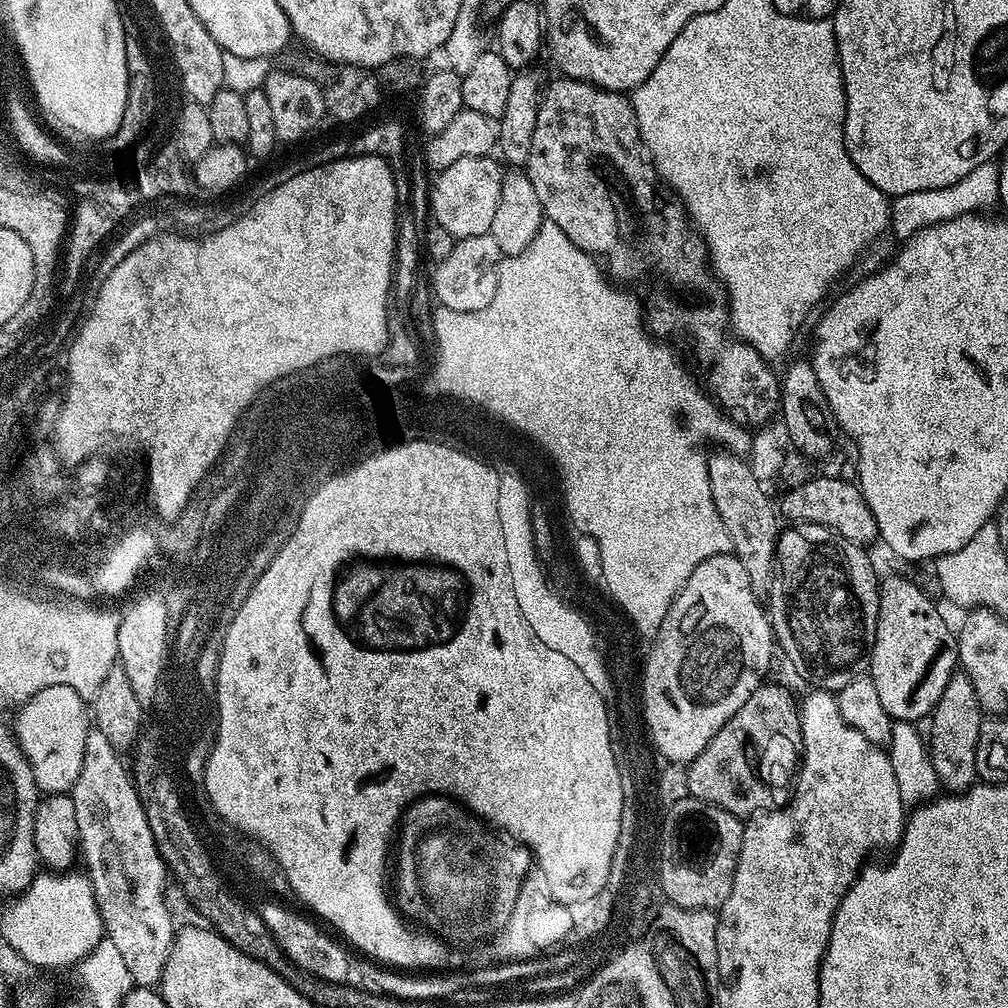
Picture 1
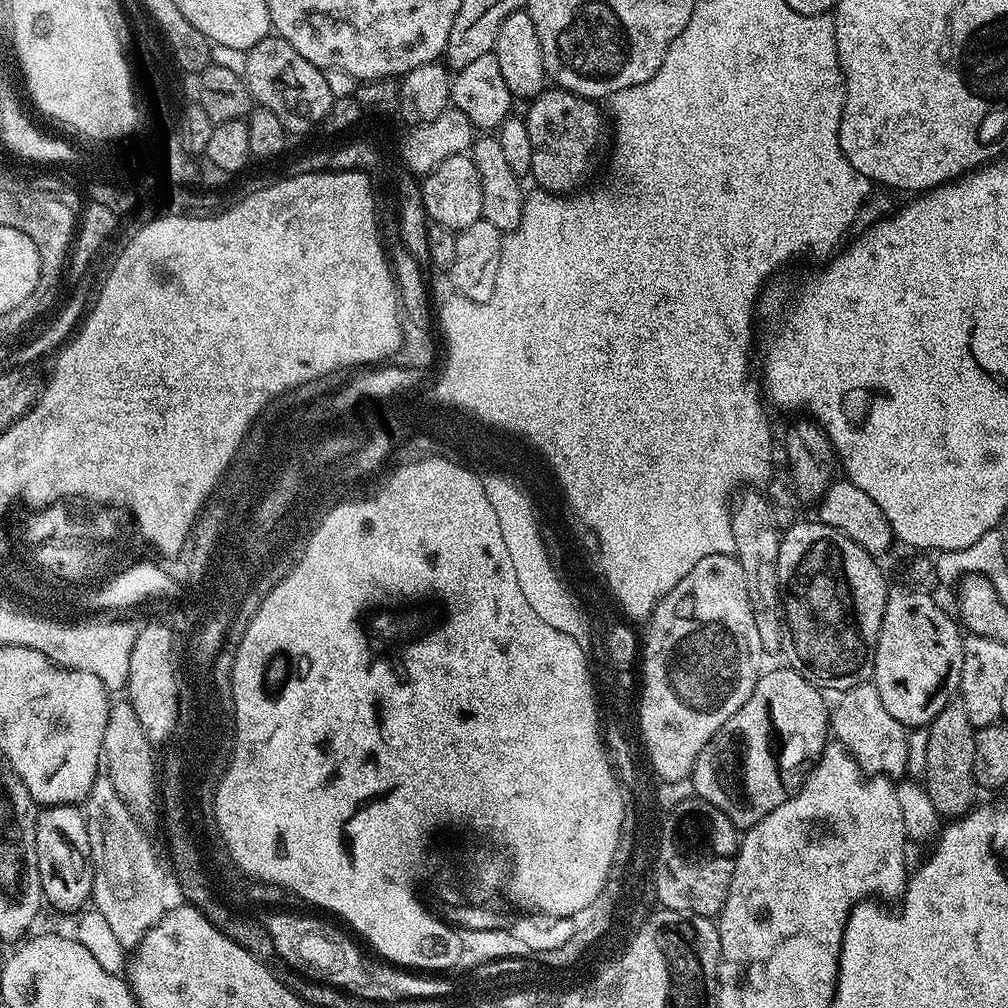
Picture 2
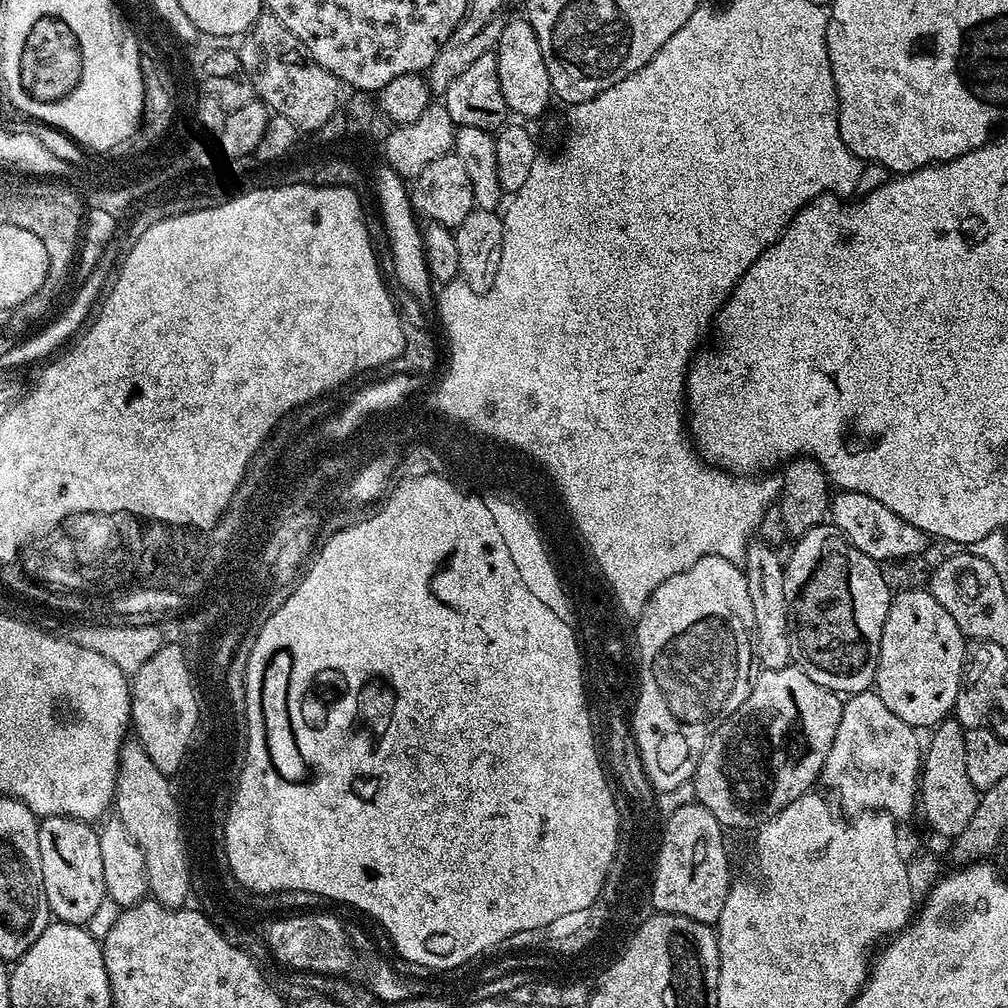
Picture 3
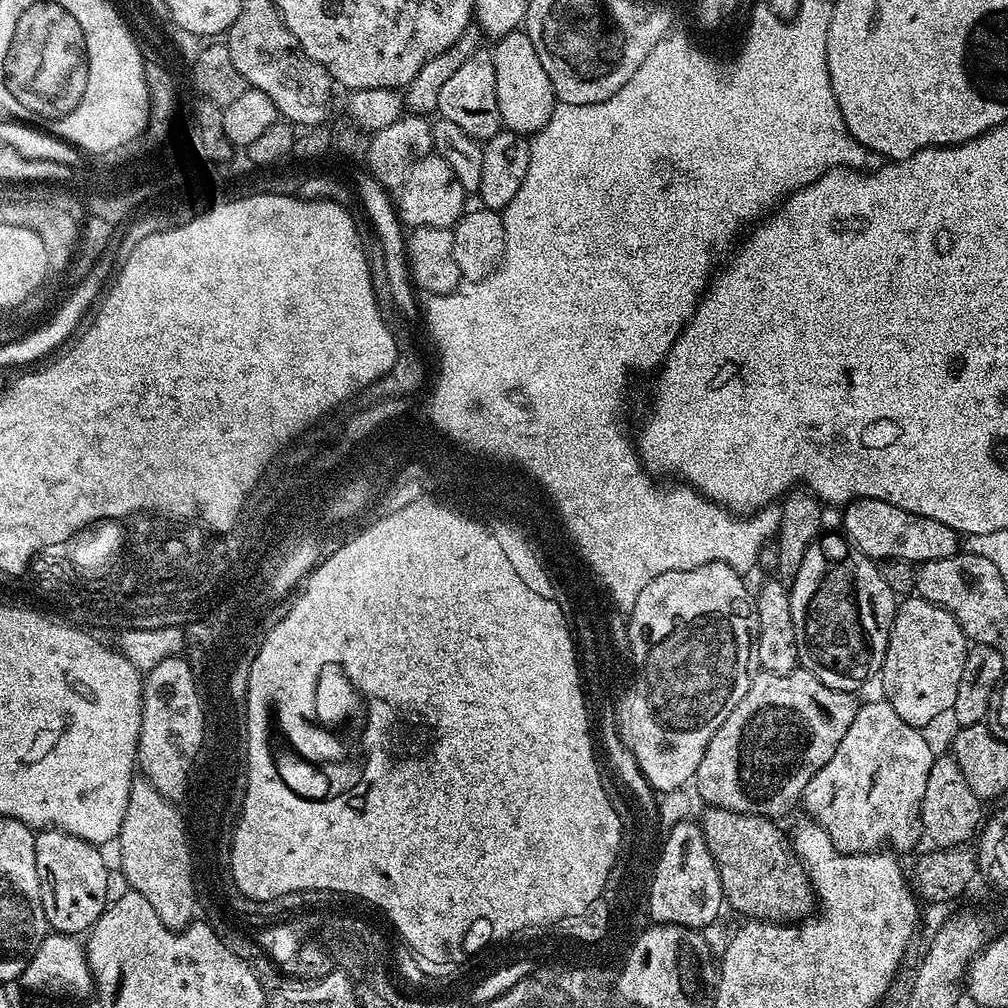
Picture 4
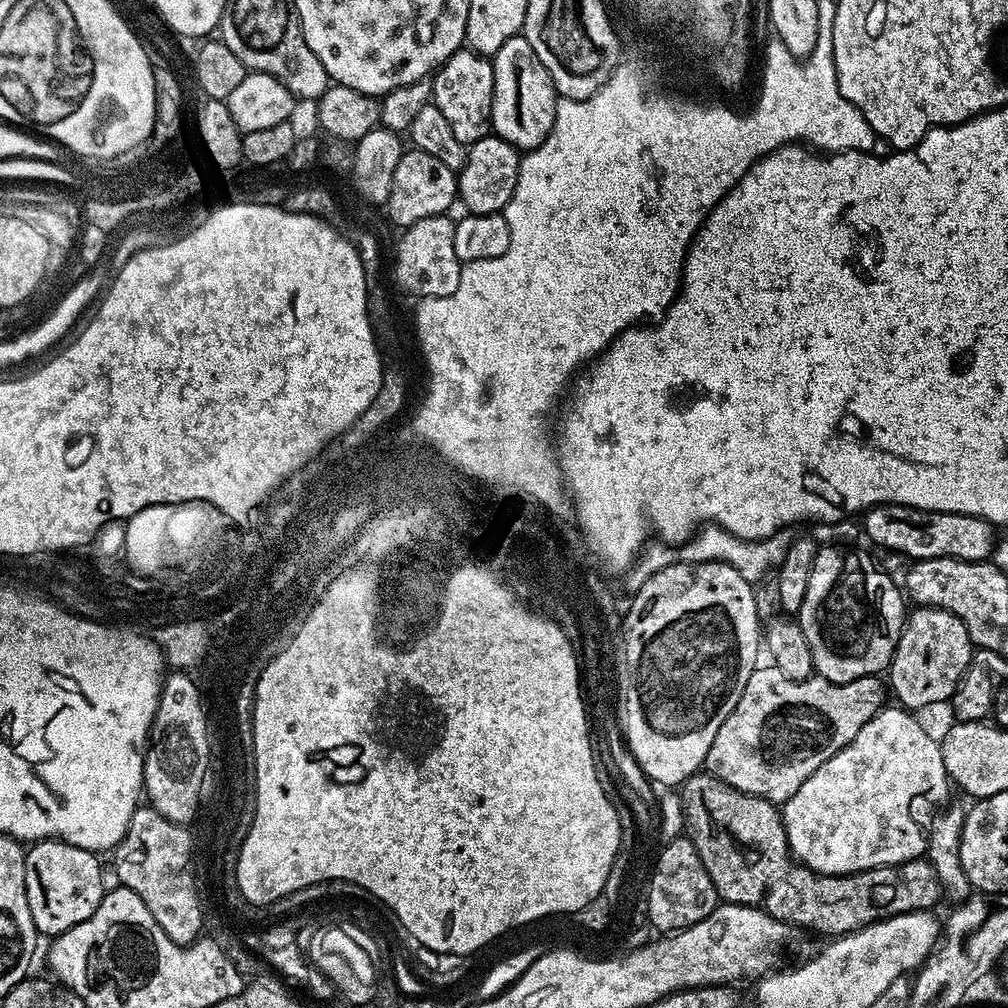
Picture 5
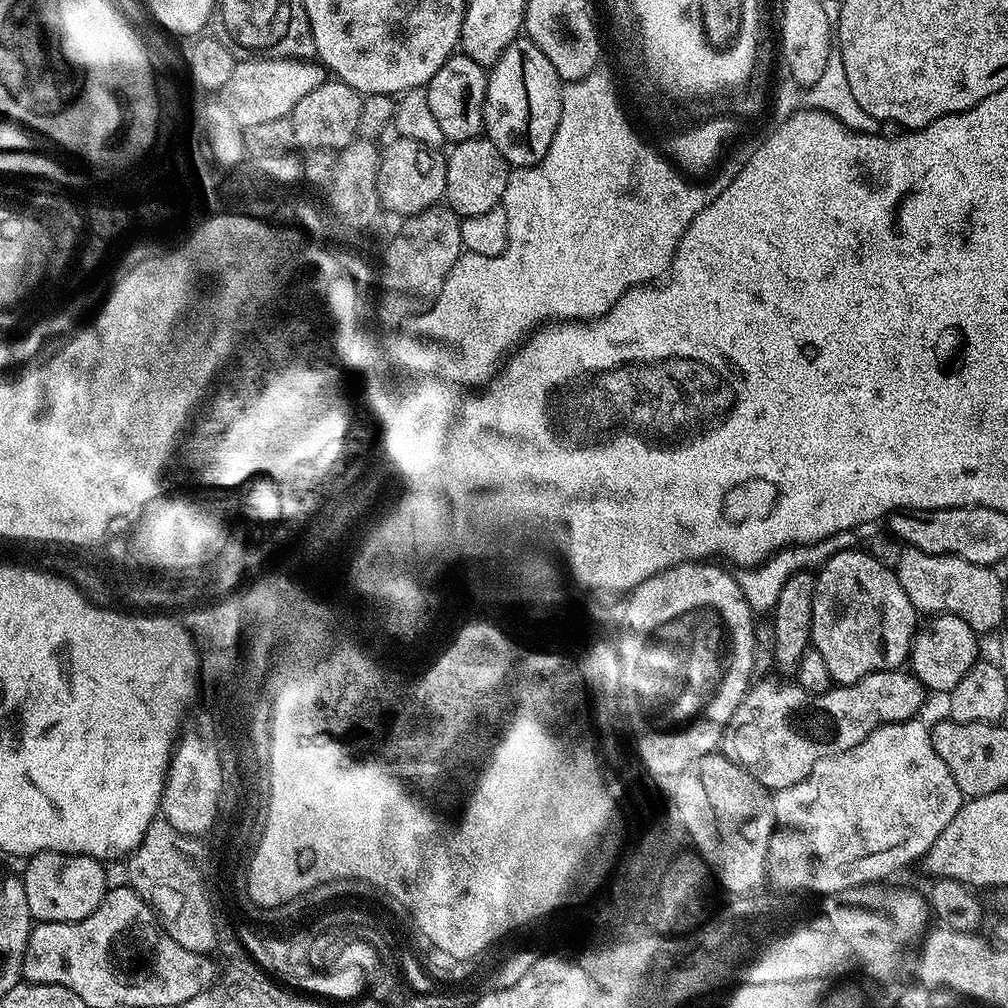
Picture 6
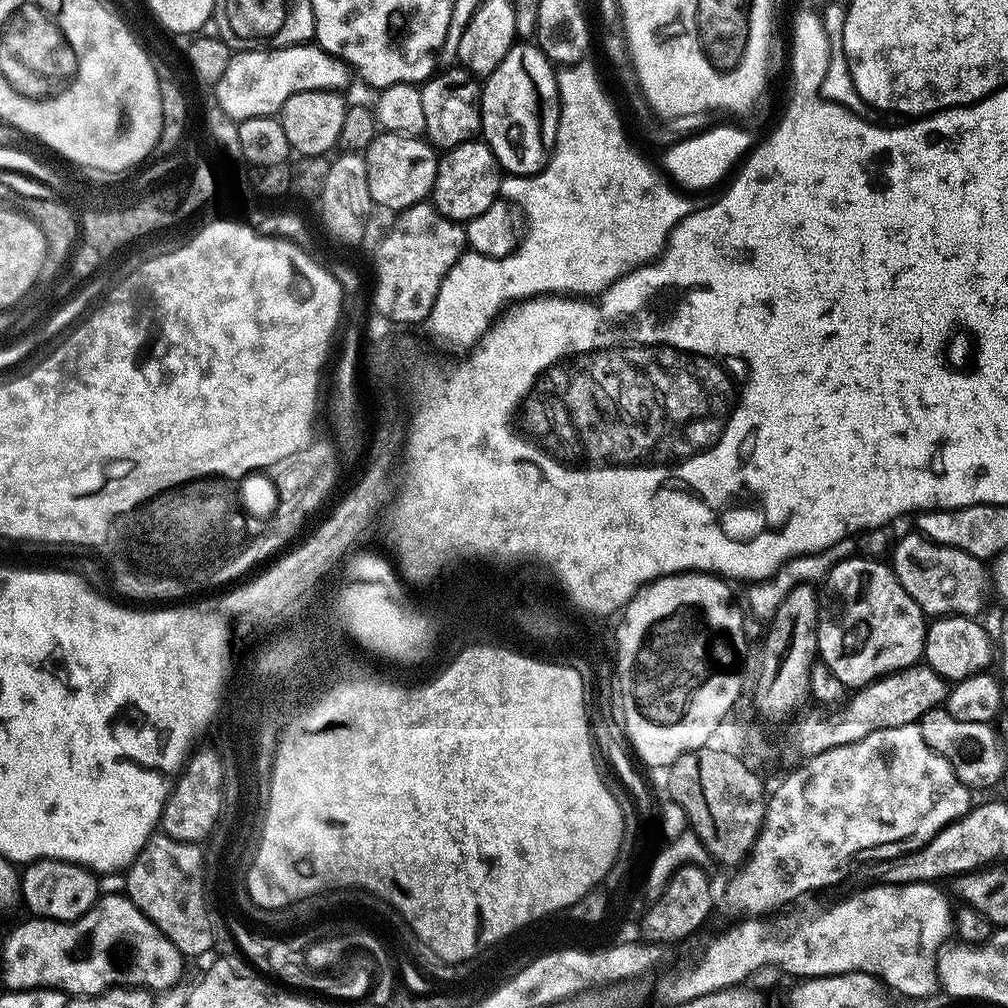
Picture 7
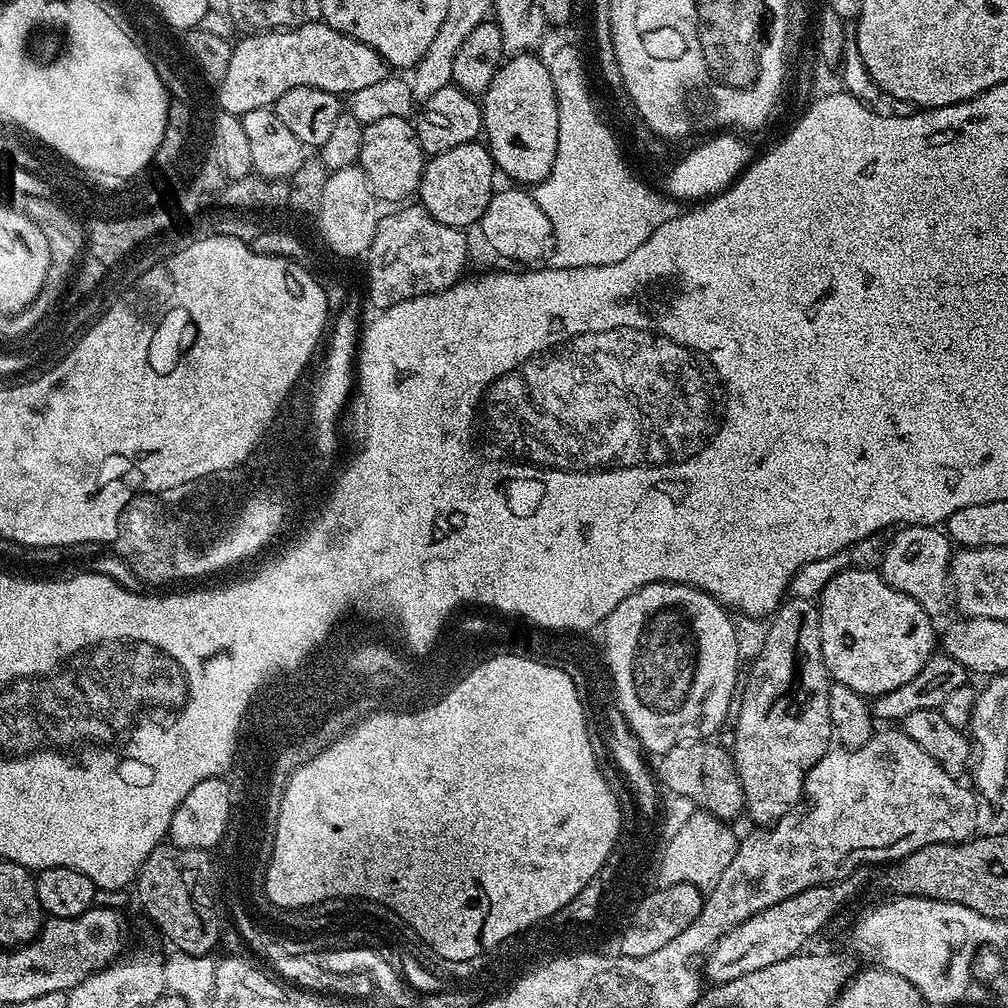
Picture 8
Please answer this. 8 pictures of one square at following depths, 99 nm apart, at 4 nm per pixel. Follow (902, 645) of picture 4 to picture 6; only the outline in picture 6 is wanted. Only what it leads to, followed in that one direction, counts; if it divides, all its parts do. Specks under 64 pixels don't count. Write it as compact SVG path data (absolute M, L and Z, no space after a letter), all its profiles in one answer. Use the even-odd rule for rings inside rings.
M936 614L931 617L928 625L921 627L912 638L910 653L910 671L918 677L925 689L931 692L951 692L958 682L978 662L976 656L976 640L978 634L962 618L947 614Z

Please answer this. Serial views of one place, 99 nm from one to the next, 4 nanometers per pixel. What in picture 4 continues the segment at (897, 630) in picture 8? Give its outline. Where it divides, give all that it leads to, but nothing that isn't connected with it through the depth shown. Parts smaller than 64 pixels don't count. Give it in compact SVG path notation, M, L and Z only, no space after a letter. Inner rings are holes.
M843 535L817 536L798 566L798 574L790 582L790 614L794 618L794 634L800 655L799 667L813 672L818 679L831 688L851 689L852 680L864 680L868 675L879 673L884 667L884 655L888 649L888 635L896 616L898 600L882 582L877 561L865 552L852 547Z

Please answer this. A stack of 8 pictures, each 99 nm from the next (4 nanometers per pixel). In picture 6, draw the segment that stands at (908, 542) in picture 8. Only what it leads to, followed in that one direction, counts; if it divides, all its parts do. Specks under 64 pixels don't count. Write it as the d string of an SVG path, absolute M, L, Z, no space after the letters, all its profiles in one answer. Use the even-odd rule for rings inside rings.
M905 547L894 571L917 613L957 616L977 634L995 633L1001 627L999 624L1004 620L1004 584L995 567L966 562L957 556L926 554L917 548Z

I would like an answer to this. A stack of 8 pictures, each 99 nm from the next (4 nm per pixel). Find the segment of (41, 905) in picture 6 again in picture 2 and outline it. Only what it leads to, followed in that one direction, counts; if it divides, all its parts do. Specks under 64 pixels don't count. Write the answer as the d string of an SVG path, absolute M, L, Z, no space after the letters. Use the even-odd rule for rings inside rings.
M75 804L41 807L36 814L36 849L45 901L60 912L79 913L85 907L83 904L87 905L91 901L94 886L90 834L86 834L83 811Z

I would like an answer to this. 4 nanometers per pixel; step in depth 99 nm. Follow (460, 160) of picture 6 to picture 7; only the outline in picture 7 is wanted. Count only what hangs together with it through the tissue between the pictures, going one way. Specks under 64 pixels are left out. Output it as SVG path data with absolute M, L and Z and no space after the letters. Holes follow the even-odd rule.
M483 139L467 140L447 149L439 157L430 202L448 220L467 222L478 218L482 210L490 210L492 203L500 196L501 179L500 163Z

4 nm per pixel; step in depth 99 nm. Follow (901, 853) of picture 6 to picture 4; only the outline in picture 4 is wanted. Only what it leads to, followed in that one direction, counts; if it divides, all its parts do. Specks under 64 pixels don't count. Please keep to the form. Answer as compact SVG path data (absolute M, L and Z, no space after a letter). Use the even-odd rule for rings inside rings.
M877 698L877 700L870 701L869 704L861 703L856 709L854 722L850 722L850 730L846 730L846 738L842 738L842 742L838 746L838 750L830 758L830 762L826 762L826 766L822 766L822 770L818 770L818 774L814 774L814 778L810 778L802 797L802 805L804 804L805 810L812 815L809 817L819 824L820 828L831 838L833 846L840 852L849 854L874 852L885 847L884 840L889 840L893 844L893 846L891 845L893 849L912 848L919 840L922 840L920 806L923 802L923 794L926 791L926 782L930 776L933 759L934 751L927 745L926 739L920 733L920 729L914 727L913 724L907 724L902 718L898 718L894 706L890 706L887 700Z

